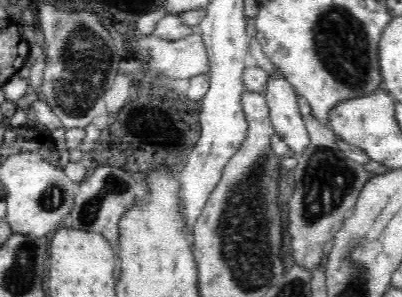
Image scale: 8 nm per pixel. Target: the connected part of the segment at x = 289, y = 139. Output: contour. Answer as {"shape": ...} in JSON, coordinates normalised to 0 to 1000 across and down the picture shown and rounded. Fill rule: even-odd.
{"shape":[[[694,236],[662,242],[659,327],[682,444],[719,492],[719,519],[756,508],[769,461],[749,401],[739,313],[711,256]]]}

